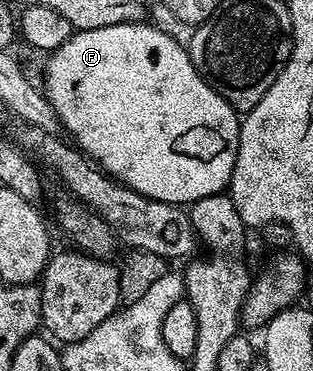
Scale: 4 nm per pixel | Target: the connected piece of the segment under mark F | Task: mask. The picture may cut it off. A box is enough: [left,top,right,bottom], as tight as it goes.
[45,21,241,205]

